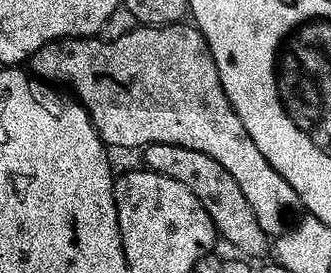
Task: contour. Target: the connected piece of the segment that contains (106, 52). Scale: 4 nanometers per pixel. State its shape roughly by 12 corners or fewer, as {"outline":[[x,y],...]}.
{"outline":[[194,26],[68,38],[31,55],[104,145],[221,162],[261,230],[299,202]]}

